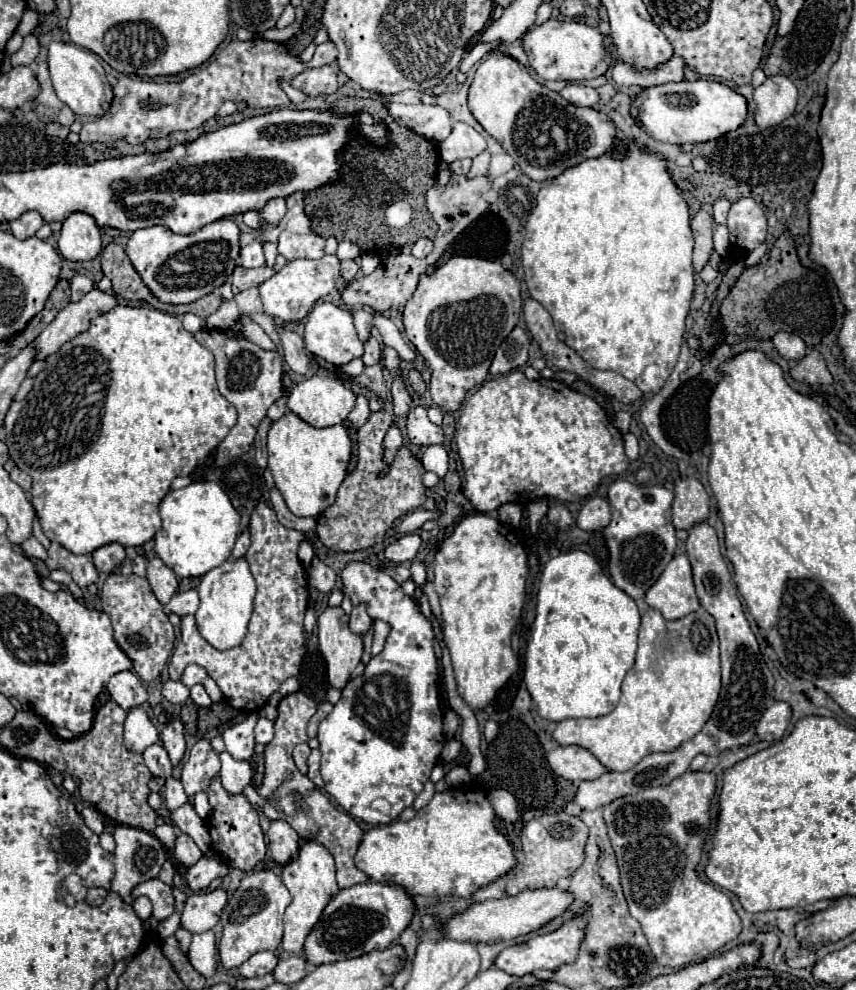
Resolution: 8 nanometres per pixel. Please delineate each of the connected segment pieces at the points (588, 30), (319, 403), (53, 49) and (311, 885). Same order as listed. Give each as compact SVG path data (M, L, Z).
M549 19L543 25L523 35L523 49L529 57L531 67L541 79L555 81L589 81L603 75L609 65L609 51L605 47L605 35L599 29L573 19Z
M313 375L291 389L291 395L287 399L287 407L295 415L299 415L305 423L309 423L311 427L333 427L333 425L343 423L347 419L347 415L353 411L355 393L335 377Z
M53 41L49 43L47 49L47 61L49 61L49 73L53 81L53 89L57 97L71 107L73 113L77 115L87 115L87 117L99 117L109 109L113 101L112 85L108 82L103 65L97 61L97 57L73 43L61 43Z
M305 841L299 849L299 855L291 859L289 863L283 865L283 883L289 889L293 901L285 911L283 925L285 925L285 935L283 935L283 949L289 953L299 953L303 949L303 941L307 933L313 929L313 925L319 921L327 901L331 895L339 891L339 885L335 881L335 861L329 849L325 845L315 843L315 841Z

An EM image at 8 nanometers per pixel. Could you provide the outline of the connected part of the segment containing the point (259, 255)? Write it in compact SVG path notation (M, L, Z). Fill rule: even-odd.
M255 239L251 245L247 245L247 247L241 249L239 265L241 265L241 267L261 267L261 265L265 265L263 243L261 243L259 239Z

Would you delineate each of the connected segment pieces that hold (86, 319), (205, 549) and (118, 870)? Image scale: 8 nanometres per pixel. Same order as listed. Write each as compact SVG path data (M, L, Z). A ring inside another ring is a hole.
M99 289L89 291L77 303L69 303L65 309L59 311L59 315L35 339L35 343L37 343L35 359L45 359L51 353L55 353L63 343L71 341L73 337L77 337L79 333L89 329L89 323L93 317L107 313L115 305L117 305L117 299Z
M197 481L169 491L159 505L159 513L163 523L153 537L155 553L177 577L201 577L231 557L239 533L239 513L217 483Z
M117 825L113 837L115 837L115 843L117 843L117 849L113 853L113 857L115 857L115 861L113 861L115 863L115 875L113 875L111 887L113 887L113 891L117 891L121 895L123 901L133 903L131 889L141 881L149 881L149 879L157 877L163 861L167 859L167 851L165 851L163 843L153 833L147 833L143 829Z

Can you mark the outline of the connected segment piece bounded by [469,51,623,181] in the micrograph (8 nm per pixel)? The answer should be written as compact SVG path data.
M499 51L479 63L469 87L469 109L533 181L553 179L555 173L563 173L585 157L601 157L613 145L623 147L623 141L615 135L613 121L605 113L569 105L559 93L537 83L525 65Z

